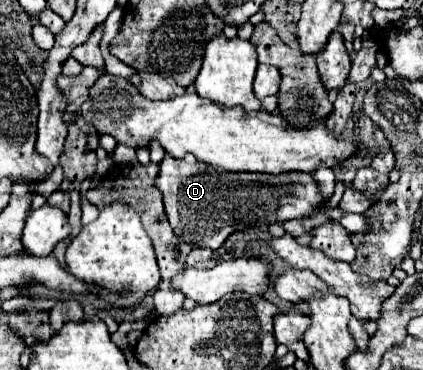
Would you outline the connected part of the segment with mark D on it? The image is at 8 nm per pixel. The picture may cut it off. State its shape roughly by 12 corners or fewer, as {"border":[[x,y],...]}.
{"border":[[194,156],[156,186],[180,242],[218,250],[234,230],[312,216],[312,174],[236,182]]}

